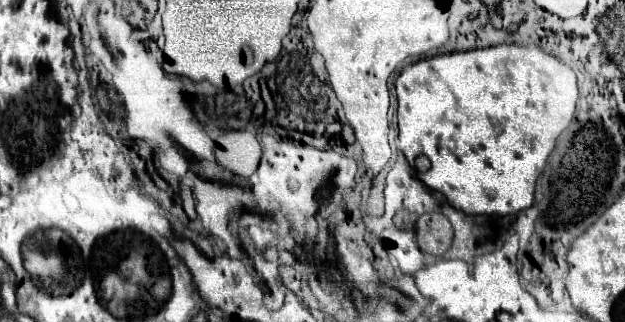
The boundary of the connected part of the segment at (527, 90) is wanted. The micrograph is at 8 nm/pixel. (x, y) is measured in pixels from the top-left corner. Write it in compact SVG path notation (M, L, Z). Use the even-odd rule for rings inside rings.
M494 45L494 47L482 47L482 49L470 49L470 51L456 51L438 55L432 59L418 61L414 65L404 67L400 77L396 79L396 93L398 93L398 125L400 125L400 151L406 155L408 163L414 167L414 159L420 155L426 155L430 159L430 169L424 173L418 173L418 177L434 191L440 191L456 209L468 213L468 215L512 215L532 205L534 197L534 183L538 175L542 173L546 159L550 151L554 149L554 143L558 135L570 125L578 101L578 87L576 87L576 75L570 67L560 63L556 57L540 51L538 47L522 47L522 45Z

